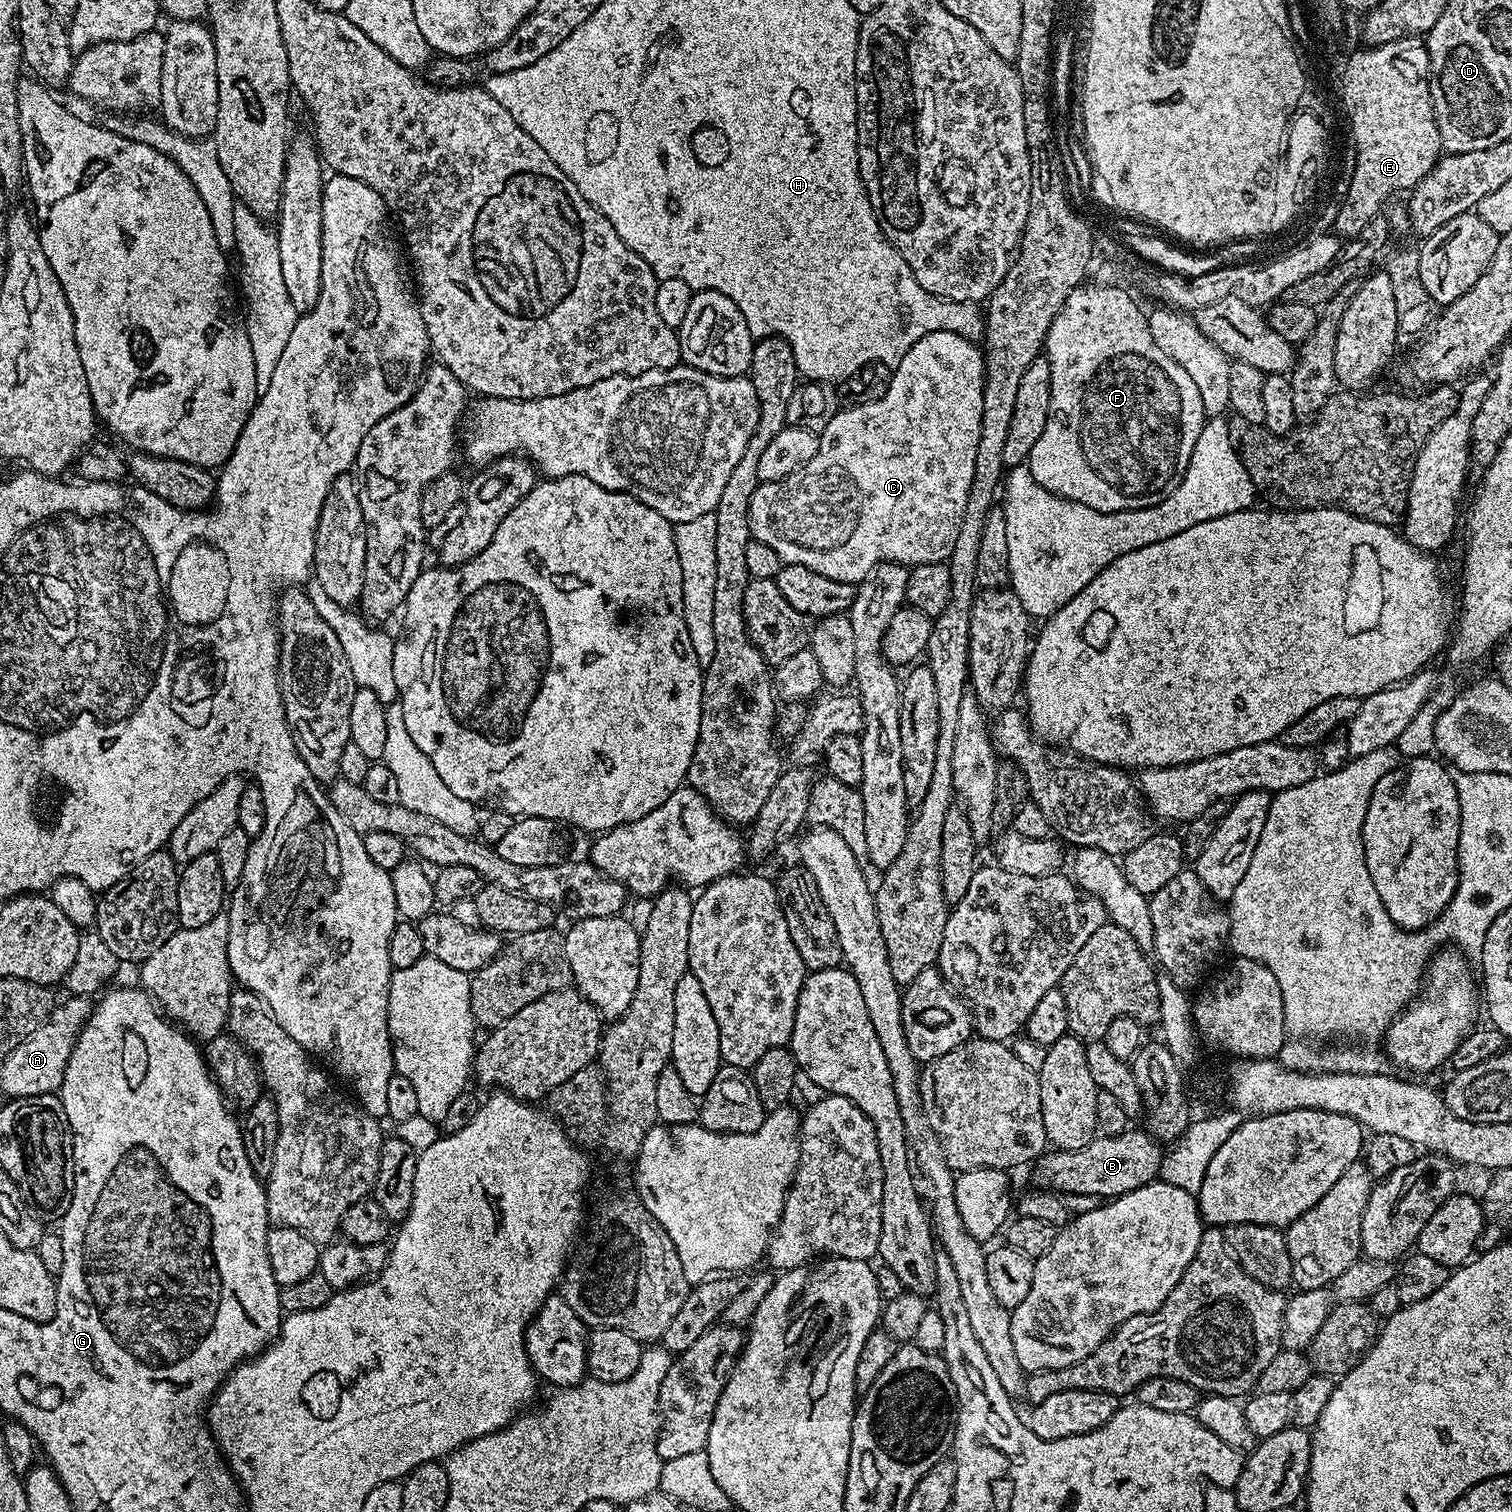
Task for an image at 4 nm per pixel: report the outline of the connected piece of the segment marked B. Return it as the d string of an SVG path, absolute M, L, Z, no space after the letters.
M1129 1130L1120 1136L1097 1135L1086 1146L1073 1152L1045 1151L1035 1161L1037 1185L1047 1186L1057 1194L1096 1194L1103 1198L1115 1198L1130 1194L1144 1184L1151 1184L1159 1177L1160 1163L1165 1153L1161 1141L1148 1135L1147 1131Z

